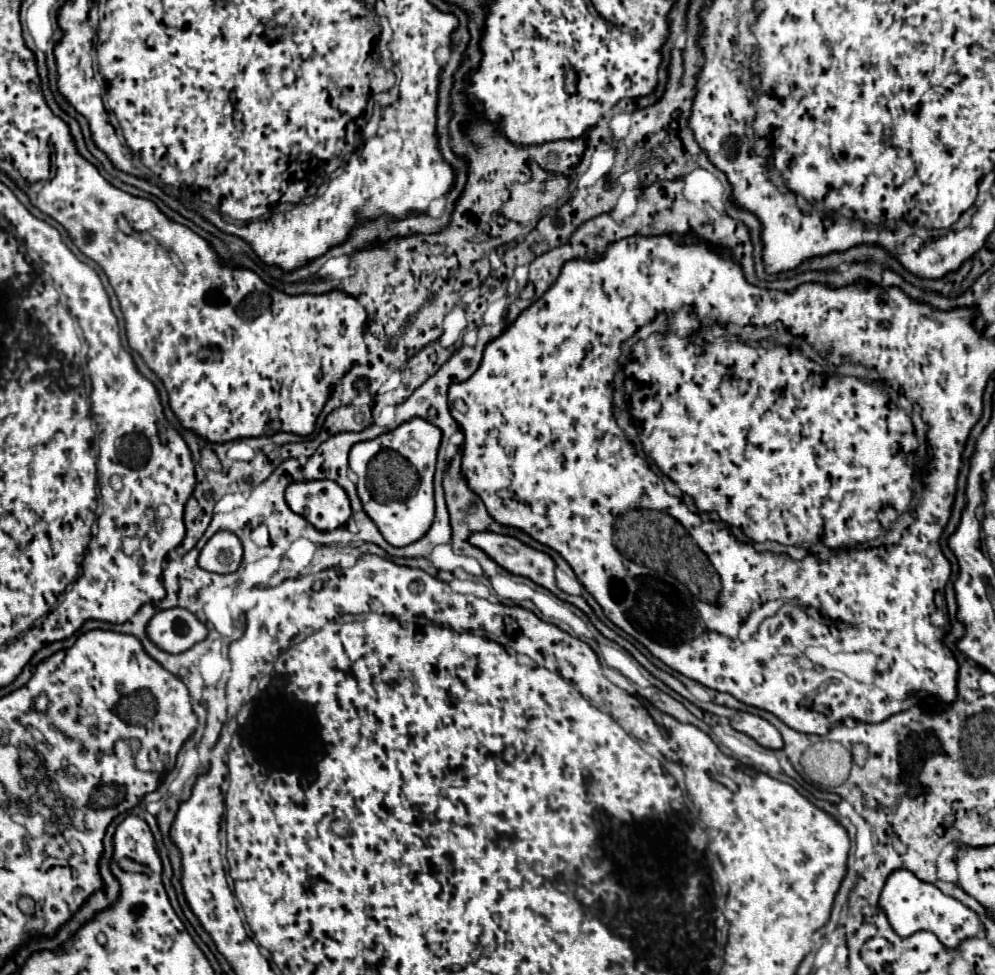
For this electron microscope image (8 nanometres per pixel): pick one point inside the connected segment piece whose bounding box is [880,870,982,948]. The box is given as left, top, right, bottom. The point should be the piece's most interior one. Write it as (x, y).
(911, 905)

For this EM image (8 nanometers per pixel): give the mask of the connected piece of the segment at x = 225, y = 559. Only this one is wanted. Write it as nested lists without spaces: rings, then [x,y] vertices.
[[[216,532],[200,550],[198,566],[208,572],[236,572],[242,560],[242,544],[232,532]]]

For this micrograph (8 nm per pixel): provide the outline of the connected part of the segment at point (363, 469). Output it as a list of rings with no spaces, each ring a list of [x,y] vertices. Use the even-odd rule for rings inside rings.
[[[412,418],[398,428],[350,450],[350,468],[358,474],[358,496],[364,512],[392,546],[408,546],[422,538],[434,520],[434,470],[442,432],[424,418]]]

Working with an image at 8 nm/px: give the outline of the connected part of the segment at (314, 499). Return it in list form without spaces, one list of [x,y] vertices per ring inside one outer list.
[[[332,480],[292,482],[286,488],[286,502],[320,532],[332,532],[352,516],[346,492]]]

